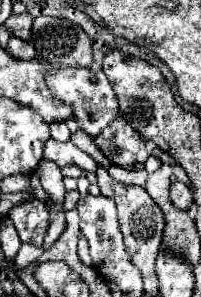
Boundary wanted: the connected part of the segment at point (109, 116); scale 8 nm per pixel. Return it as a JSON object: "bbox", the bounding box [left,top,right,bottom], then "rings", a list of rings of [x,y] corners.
{"bbox":[47,68,119,136],"rings":[[[59,68],[49,70],[47,74],[47,86],[51,88],[53,96],[61,98],[65,104],[73,106],[73,114],[79,122],[79,128],[85,130],[91,136],[97,136],[101,128],[105,128],[119,112],[117,96],[103,74],[103,70],[91,70],[91,68]]]}

